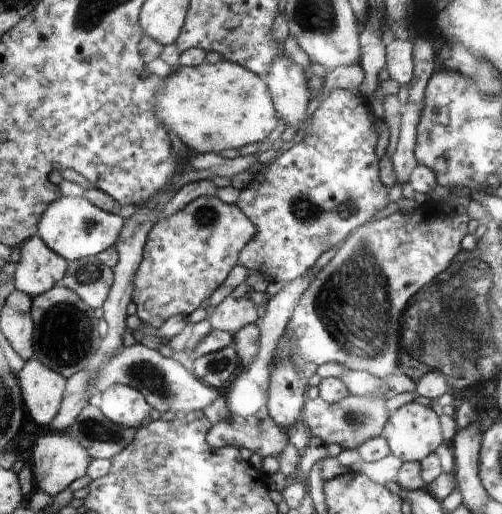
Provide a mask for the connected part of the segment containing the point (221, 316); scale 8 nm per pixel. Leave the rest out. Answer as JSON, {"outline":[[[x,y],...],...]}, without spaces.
{"outline":[[[247,281],[238,285],[227,299],[215,306],[207,318],[213,330],[237,333],[245,325],[257,324],[257,306],[249,296],[251,287]]]}

